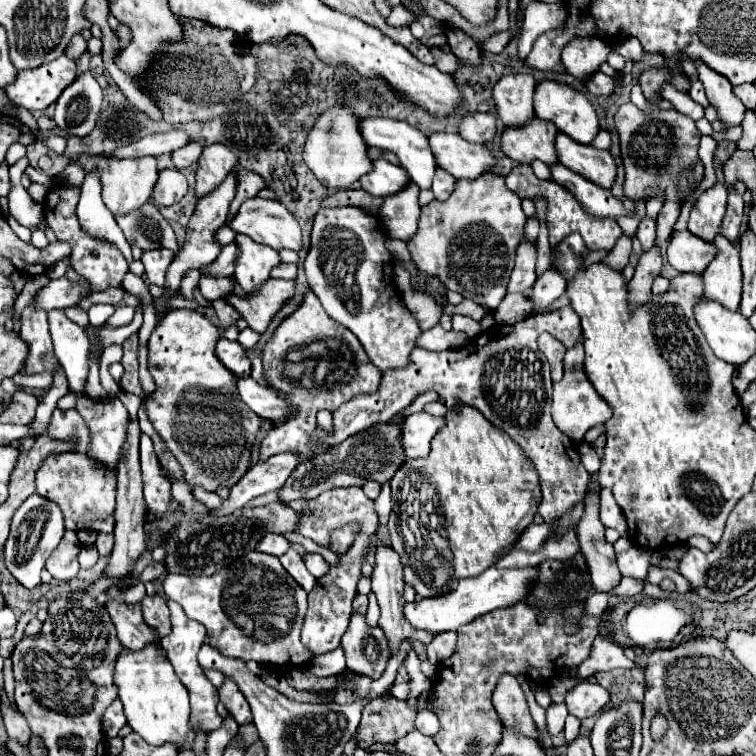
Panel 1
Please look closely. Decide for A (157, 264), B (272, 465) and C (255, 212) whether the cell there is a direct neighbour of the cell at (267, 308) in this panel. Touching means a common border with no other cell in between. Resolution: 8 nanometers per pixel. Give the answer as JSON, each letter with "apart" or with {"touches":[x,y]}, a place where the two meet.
{"A":"apart","B":"apart","C":"apart"}

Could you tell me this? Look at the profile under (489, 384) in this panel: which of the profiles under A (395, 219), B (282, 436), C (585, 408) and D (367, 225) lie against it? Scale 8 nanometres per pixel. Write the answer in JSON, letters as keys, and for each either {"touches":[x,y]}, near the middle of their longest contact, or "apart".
{"A":"apart","B":{"touches":[360,393]},"C":{"touches":[553,420]},"D":{"touches":[401,367]}}

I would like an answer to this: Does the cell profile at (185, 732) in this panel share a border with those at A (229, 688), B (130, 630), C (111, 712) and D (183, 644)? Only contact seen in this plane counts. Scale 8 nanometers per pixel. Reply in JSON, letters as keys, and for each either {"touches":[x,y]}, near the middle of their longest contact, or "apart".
{"A":"apart","B":{"touches":[145,646]},"C":{"touches":[122,709]},"D":{"touches":[185,689]}}

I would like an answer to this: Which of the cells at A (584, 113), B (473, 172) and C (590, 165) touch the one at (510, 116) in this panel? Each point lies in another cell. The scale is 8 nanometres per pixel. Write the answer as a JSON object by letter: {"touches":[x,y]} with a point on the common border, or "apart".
{"A":{"touches":[532,100]},"B":"apart","C":"apart"}

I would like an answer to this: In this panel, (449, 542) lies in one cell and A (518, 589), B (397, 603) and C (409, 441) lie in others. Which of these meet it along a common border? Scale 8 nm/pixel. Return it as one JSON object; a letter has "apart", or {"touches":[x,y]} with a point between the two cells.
{"A":{"touches":[456,583]},"B":{"touches":[401,563]},"C":{"touches":[431,442]}}

